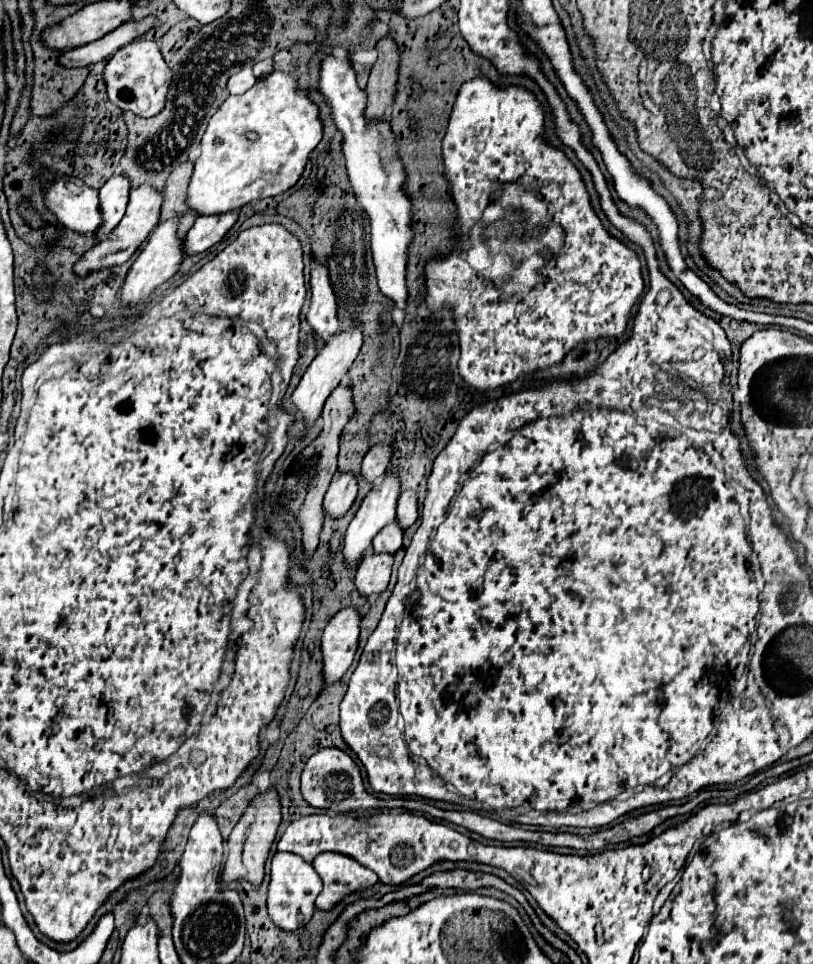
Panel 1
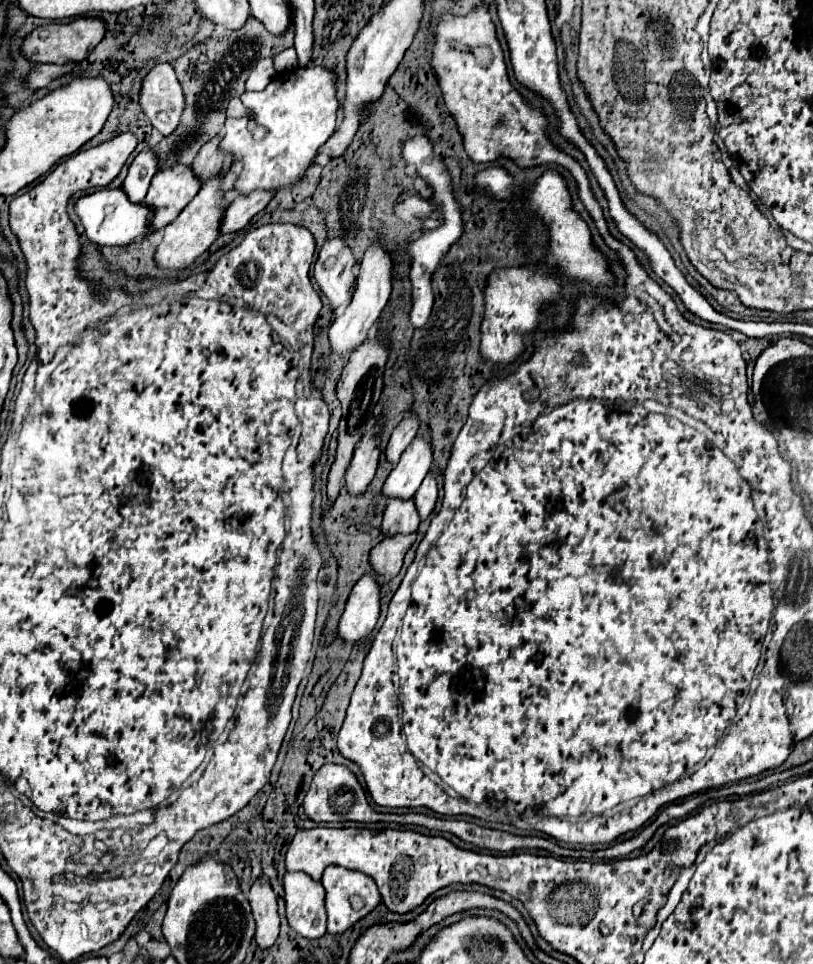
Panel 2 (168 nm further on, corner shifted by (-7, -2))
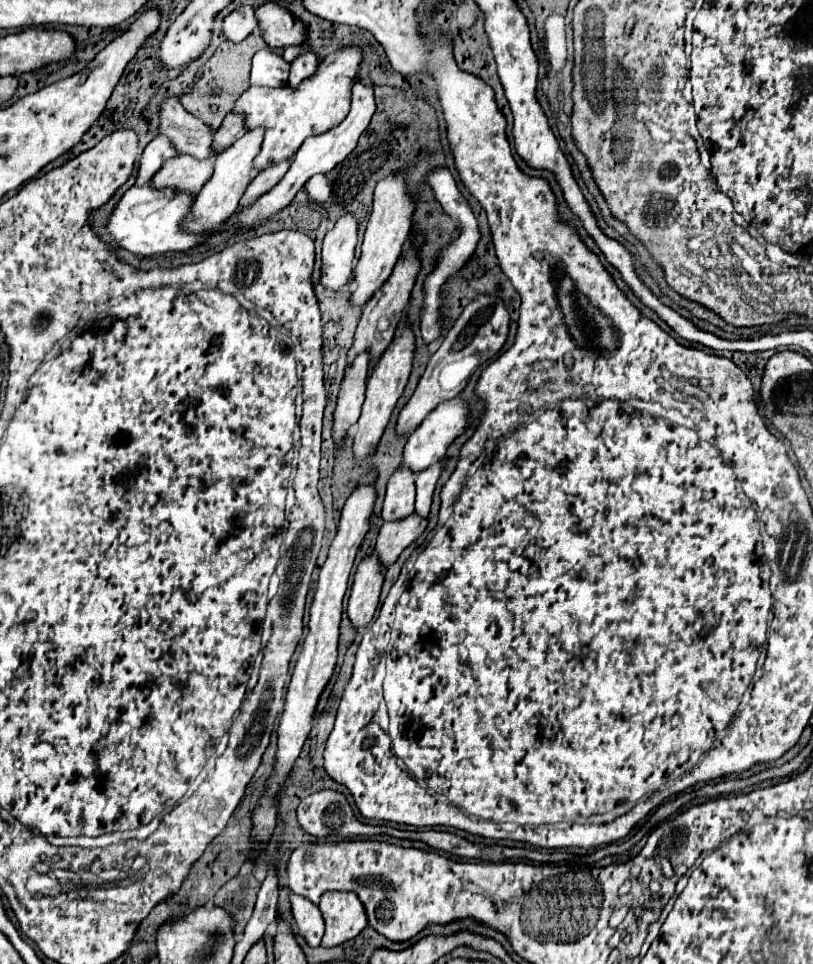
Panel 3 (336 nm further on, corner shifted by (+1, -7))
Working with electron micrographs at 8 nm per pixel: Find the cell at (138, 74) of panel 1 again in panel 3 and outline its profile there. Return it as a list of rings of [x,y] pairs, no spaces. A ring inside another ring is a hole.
[[[176,97],[162,103],[160,133],[172,139],[178,153],[198,159],[216,157],[216,151],[212,149],[214,131],[208,129],[208,125],[198,117],[192,117]]]

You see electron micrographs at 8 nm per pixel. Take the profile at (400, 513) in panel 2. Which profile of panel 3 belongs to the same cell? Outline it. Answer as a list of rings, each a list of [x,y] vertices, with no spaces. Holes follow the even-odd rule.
[[[398,467],[388,481],[386,499],[382,507],[384,521],[398,521],[408,517],[414,511],[414,495],[416,495],[416,475],[408,473],[408,469]]]

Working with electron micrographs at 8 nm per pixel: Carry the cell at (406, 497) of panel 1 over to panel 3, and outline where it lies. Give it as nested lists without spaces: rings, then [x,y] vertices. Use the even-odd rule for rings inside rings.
[[[444,463],[430,465],[424,469],[424,473],[418,473],[416,477],[416,513],[422,517],[428,517],[430,513],[430,503],[432,503],[432,493],[436,489],[436,483],[444,471]]]

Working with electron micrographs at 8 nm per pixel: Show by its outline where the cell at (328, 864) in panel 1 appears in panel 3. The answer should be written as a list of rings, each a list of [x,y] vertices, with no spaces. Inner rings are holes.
[[[324,893],[320,913],[326,921],[322,947],[342,945],[368,925],[366,911],[354,893]]]

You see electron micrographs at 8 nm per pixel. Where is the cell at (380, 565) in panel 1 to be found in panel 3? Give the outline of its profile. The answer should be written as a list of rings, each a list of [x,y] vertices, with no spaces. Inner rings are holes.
[[[414,513],[400,521],[384,523],[380,527],[376,541],[376,553],[380,555],[380,561],[386,567],[392,565],[398,559],[398,555],[426,531],[426,527],[428,527],[428,519],[416,517]]]

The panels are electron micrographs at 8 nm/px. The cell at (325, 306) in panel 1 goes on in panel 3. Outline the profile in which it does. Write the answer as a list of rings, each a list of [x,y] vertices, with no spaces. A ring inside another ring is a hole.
[[[352,213],[342,215],[326,233],[322,245],[322,277],[326,289],[340,289],[350,273],[358,241],[358,221]]]

